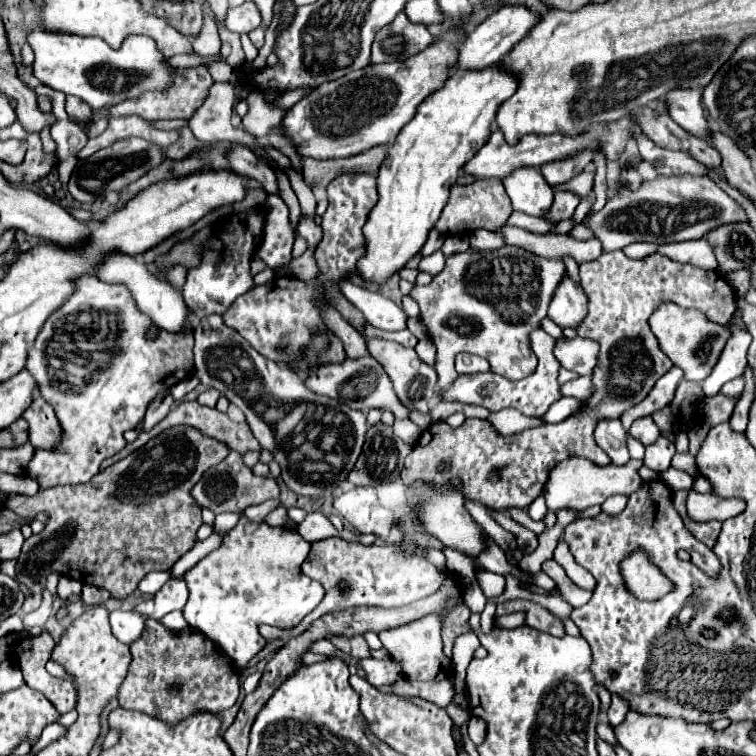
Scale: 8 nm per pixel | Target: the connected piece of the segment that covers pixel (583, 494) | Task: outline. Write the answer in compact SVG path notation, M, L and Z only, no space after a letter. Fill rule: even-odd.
M567 458L567 460L555 464L553 470L549 472L549 480L545 484L545 500L549 511L543 522L548 528L551 528L556 524L557 519L553 512L557 510L571 508L583 511L591 506L602 505L613 494L629 496L643 482L637 474L637 468L642 465L643 461L631 459L631 462L625 466L615 466L615 464L597 466L587 458Z

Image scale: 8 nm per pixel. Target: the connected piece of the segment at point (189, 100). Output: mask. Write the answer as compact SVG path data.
M195 66L187 70L179 70L181 74L175 78L175 84L167 92L147 92L141 98L125 100L113 108L109 108L107 118L119 118L123 114L135 114L143 120L157 120L157 118L189 118L201 104L203 98L207 98L207 90L213 84L213 78L205 66Z

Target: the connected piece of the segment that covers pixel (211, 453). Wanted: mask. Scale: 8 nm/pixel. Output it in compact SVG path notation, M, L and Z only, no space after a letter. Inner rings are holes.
M173 426L149 440L137 452L95 474L95 478L83 486L55 486L39 490L39 494L33 498L33 506L47 510L49 522L45 524L43 532L25 540L21 556L17 558L17 580L33 592L33 596L25 599L20 609L21 615L32 612L41 604L41 594L45 590L49 572L105 588L113 598L125 600L133 594L139 580L147 572L169 570L187 550L191 550L195 544L195 532L203 524L201 508L191 500L189 490L205 470L217 466L227 454L229 450L225 444L203 436L199 430L189 426Z

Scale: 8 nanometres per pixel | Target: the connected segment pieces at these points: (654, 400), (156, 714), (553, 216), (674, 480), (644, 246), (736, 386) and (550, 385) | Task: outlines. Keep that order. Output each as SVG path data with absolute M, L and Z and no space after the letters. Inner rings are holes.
M673 366L663 378L657 380L657 384L653 386L653 390L647 394L647 398L639 406L627 410L627 414L621 414L623 428L627 430L633 424L633 420L637 420L641 416L649 416L655 410L661 410L667 404L671 404L675 388L681 382L681 378L683 378L683 370L679 370L679 366Z
M147 620L141 638L131 644L131 656L133 660L127 678L117 694L119 704L125 710L151 714L153 718L175 726L187 714L219 714L237 702L239 674L229 666L229 658L193 628L171 632L159 620ZM171 684L179 684L179 690L173 694L167 690Z
M555 190L555 202L553 202L553 206L551 206L551 210L545 218L553 220L553 222L567 220L567 218L573 216L577 204L579 204L577 194L571 194L569 190Z
M669 468L669 470L665 470L661 476L659 476L667 486L671 486L673 490L681 490L687 489L690 490L693 485L694 478L687 474L687 472L683 472L683 470L677 470L677 468Z
M639 242L639 244L625 246L623 252L625 252L625 256L629 256L633 260L639 260L639 258L647 258L647 254L655 254L657 246L655 244L647 244L647 242Z
M733 378L731 382L723 384L721 392L727 394L727 396L739 396L743 392L743 378Z
M533 330L531 332L531 346L533 346L535 356L539 358L539 366L537 366L537 370L529 378L513 382L513 380L507 380L507 378L503 378L499 374L493 374L493 372L459 376L455 380L455 384L447 392L443 392L443 400L459 400L459 402L465 402L465 404L477 404L477 406L489 408L491 412L497 412L497 410L513 406L521 414L541 418L549 410L549 406L553 402L563 398L561 386L557 384L557 372L559 372L561 366L559 366L559 360L553 356L555 338L551 338L547 332Z

